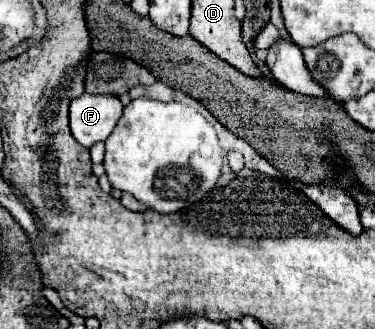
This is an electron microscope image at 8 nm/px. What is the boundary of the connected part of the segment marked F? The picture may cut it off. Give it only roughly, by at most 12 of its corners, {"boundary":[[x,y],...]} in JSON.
{"boundary":[[84,93],[70,103],[72,137],[84,147],[108,139],[118,97]]}

